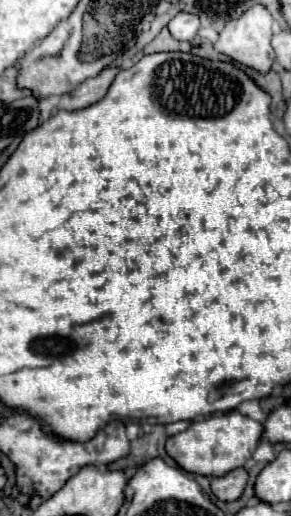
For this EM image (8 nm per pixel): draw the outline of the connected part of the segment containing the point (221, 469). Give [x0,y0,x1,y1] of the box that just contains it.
[166,410,262,478]

